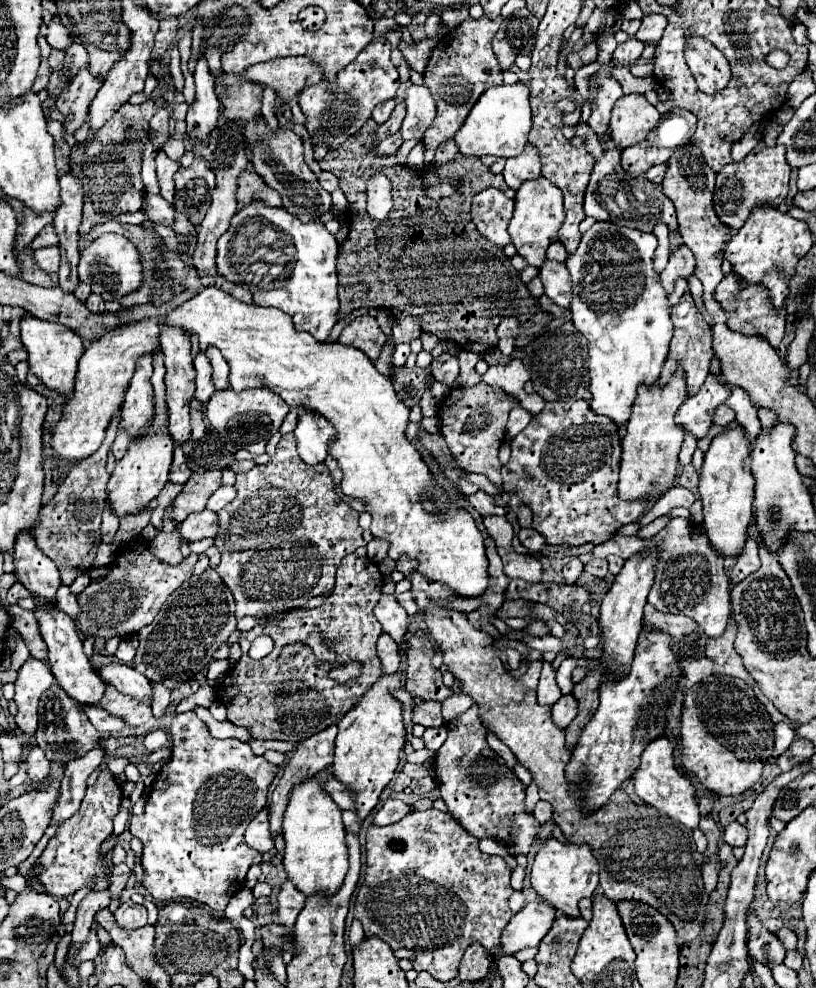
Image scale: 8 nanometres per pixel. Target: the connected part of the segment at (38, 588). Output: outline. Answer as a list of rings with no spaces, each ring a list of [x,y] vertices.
[[[24,532],[16,540],[14,550],[14,566],[16,566],[16,578],[24,584],[24,588],[32,594],[32,598],[38,598],[42,602],[54,602],[56,604],[56,592],[62,584],[56,564],[44,556],[32,534]]]

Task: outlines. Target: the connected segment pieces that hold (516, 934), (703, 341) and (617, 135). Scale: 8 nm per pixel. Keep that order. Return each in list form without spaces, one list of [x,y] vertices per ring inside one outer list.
[[[528,902],[518,914],[512,916],[508,926],[502,932],[500,952],[506,956],[516,954],[528,946],[538,946],[540,940],[550,930],[556,918],[556,910],[548,902]]]
[[[686,292],[682,296],[680,304],[676,304],[672,308],[672,324],[674,324],[674,338],[670,342],[670,352],[668,352],[668,358],[666,358],[666,364],[664,364],[664,370],[662,370],[662,376],[660,376],[658,384],[666,386],[668,380],[672,378],[672,374],[676,370],[682,370],[684,376],[686,376],[688,394],[694,396],[700,390],[700,386],[704,384],[706,376],[708,376],[708,366],[710,366],[710,360],[714,358],[714,350],[712,350],[710,326],[704,322],[702,314],[694,306],[694,300],[692,300],[690,292]]]
[[[642,94],[622,96],[616,100],[612,110],[612,140],[620,150],[624,150],[626,146],[634,146],[648,136],[658,120],[660,112]]]

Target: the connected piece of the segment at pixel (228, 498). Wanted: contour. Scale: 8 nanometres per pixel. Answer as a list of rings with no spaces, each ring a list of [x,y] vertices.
[[[220,486],[220,488],[210,496],[206,508],[212,510],[212,512],[218,512],[218,510],[222,510],[226,504],[230,504],[230,502],[234,500],[234,496],[236,496],[236,490],[234,490],[232,486]]]

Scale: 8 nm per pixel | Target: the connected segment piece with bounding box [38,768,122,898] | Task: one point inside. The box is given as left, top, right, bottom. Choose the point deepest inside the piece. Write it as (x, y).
(71, 860)

